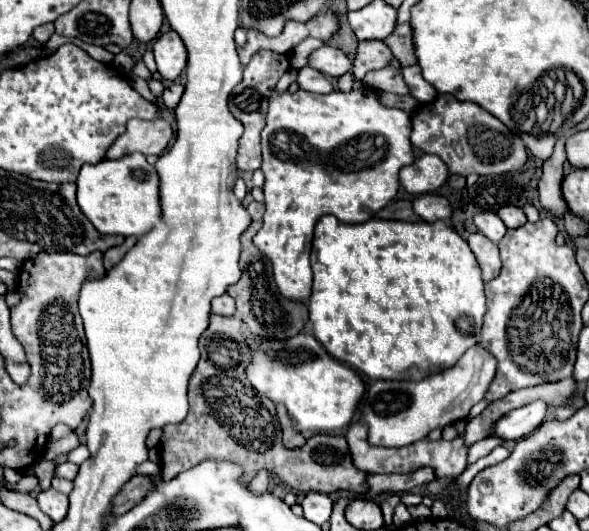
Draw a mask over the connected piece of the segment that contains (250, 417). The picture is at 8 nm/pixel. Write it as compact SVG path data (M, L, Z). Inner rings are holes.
M210 314L208 330L200 338L200 352L200 362L188 382L190 412L180 424L164 426L164 436L160 440L164 480L172 480L180 472L210 458L238 464L244 470L244 484L250 484L260 470L268 470L286 486L300 492L366 492L366 474L354 468L344 436L316 434L296 450L288 450L282 444L282 430L274 404L268 398L258 396L244 376L244 364L248 362L250 350L244 342L240 318Z

